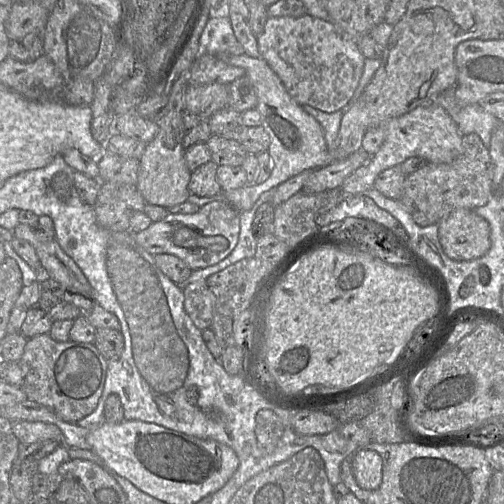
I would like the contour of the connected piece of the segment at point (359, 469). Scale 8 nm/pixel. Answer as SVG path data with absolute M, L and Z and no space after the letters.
M356 449L352 472L357 484L365 490L375 490L382 482L383 461L374 450Z

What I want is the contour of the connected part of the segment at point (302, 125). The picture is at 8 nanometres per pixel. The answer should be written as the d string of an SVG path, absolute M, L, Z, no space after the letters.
M243 53L221 55L219 58L229 65L245 70L245 75L249 77L256 91L256 109L261 115L261 126L270 138L268 152L272 158L272 172L269 178L261 184L247 183L243 187L224 191L226 201L241 213L250 210L262 193L276 188L304 170L321 168L333 161L319 122L291 98L280 78L262 57L254 58Z

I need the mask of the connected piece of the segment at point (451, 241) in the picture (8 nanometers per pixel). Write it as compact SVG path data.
M455 209L438 224L441 247L455 261L470 261L485 255L491 247L490 235L490 224L474 209Z

